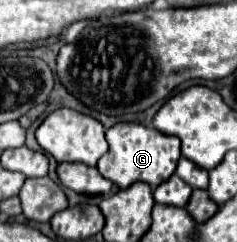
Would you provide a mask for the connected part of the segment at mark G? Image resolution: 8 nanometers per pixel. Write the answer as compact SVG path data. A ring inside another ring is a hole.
M121 122L107 130L109 152L101 156L97 168L101 176L109 178L119 188L129 188L135 182L147 182L149 186L159 186L165 182L177 168L181 158L181 142L175 136L161 134L155 128L147 128L137 122Z

